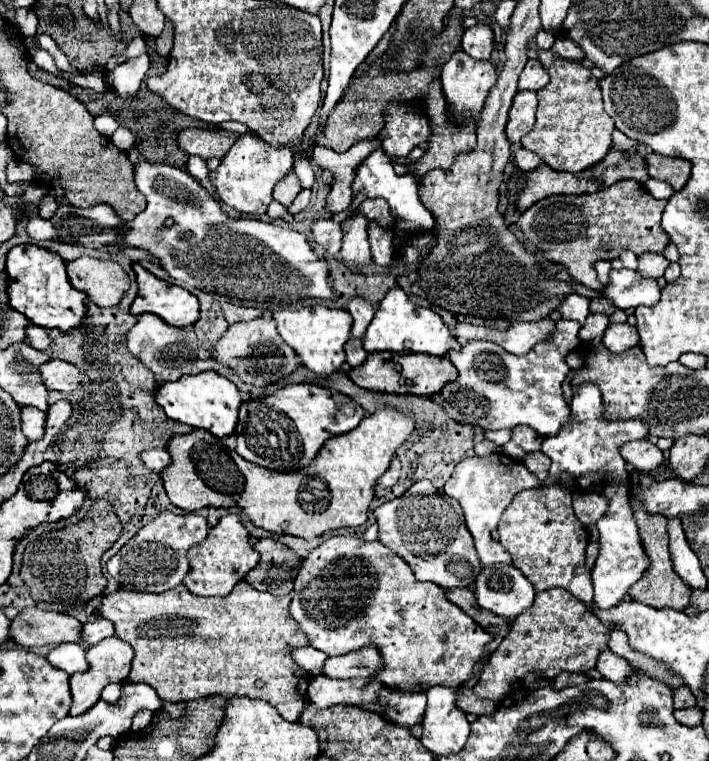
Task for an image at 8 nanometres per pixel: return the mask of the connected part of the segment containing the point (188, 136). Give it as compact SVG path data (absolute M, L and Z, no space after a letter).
M187 128L179 132L179 148L189 156L199 156L203 160L223 158L227 150L237 142L239 134L227 130L203 130L203 128Z

